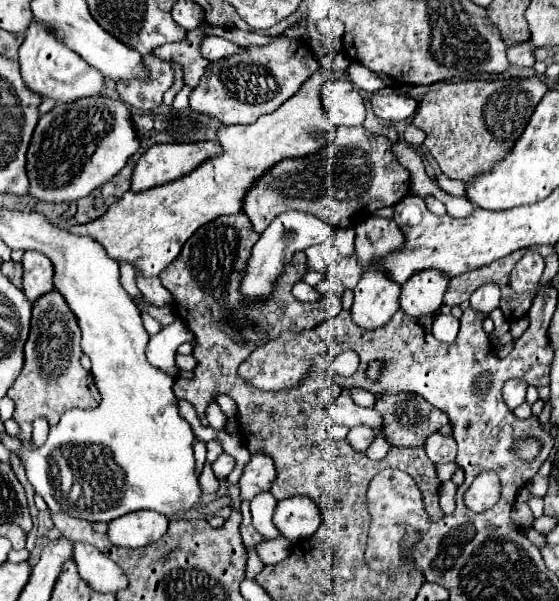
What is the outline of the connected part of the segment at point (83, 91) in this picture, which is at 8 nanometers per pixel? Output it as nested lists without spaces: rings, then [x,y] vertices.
[[[38,21],[30,23],[18,55],[20,55],[20,73],[26,87],[38,93],[40,97],[54,99],[56,103],[72,103],[82,97],[96,97],[104,93],[106,87],[104,75],[98,69],[92,69],[78,53],[70,51],[60,41],[56,41],[54,35],[48,29],[44,29],[44,25],[40,25]]]

